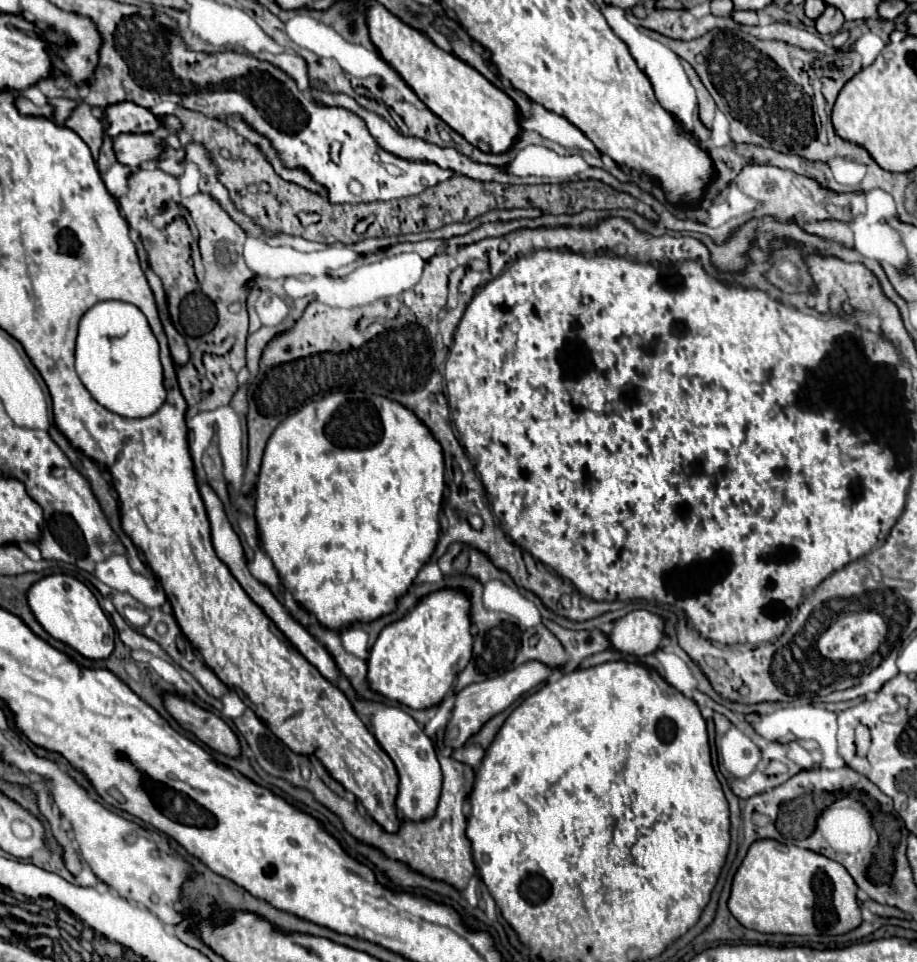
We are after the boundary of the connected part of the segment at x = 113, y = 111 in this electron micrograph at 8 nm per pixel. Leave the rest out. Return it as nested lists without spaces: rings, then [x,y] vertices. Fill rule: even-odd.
[[[119,102],[105,108],[105,122],[109,124],[109,136],[117,134],[145,134],[155,132],[161,122],[147,108],[137,106],[135,102]]]

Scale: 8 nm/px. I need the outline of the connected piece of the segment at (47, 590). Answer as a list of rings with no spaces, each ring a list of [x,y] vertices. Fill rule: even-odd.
[[[51,574],[33,584],[27,598],[35,618],[55,640],[71,646],[89,660],[107,660],[113,654],[117,636],[115,626],[109,622],[97,598],[83,582],[65,574]]]

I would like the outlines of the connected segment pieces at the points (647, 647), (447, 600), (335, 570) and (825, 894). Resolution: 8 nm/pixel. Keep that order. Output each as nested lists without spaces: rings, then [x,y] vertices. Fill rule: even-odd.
[[[633,610],[615,622],[609,634],[613,648],[645,656],[655,652],[665,638],[665,618],[649,610]]]
[[[443,588],[421,598],[401,620],[385,626],[367,660],[371,688],[389,700],[417,710],[439,704],[471,658],[473,634],[469,606],[467,594],[455,588]]]
[[[339,390],[327,394],[317,402],[309,402],[299,412],[285,418],[285,422],[281,422],[281,426],[277,426],[277,430],[271,434],[255,488],[255,518],[261,530],[261,544],[271,556],[279,576],[283,578],[285,588],[299,604],[303,604],[311,614],[315,614],[325,628],[343,628],[349,622],[371,622],[395,610],[397,598],[407,592],[417,572],[435,550],[439,538],[439,510],[443,502],[443,490],[445,460],[441,444],[435,440],[433,432],[417,418],[417,414],[413,414],[413,410],[385,396]]]
[[[763,838],[749,846],[735,878],[731,884],[729,896],[729,912],[733,918],[745,928],[753,928],[757,932],[767,934],[843,934],[861,924],[861,912],[855,898],[855,882],[847,874],[847,870],[817,852],[803,850],[797,846],[781,848],[775,840]]]

